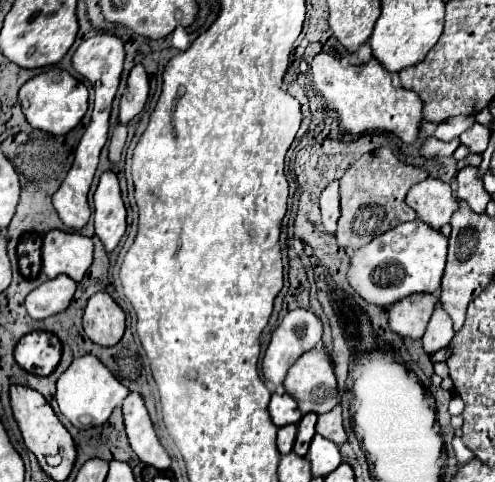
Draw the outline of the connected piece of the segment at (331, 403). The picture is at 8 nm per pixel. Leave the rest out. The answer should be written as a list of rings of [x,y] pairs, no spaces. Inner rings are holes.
[[[312,348],[312,350],[304,352],[288,370],[284,388],[298,402],[298,408],[302,410],[302,414],[308,414],[308,412],[324,414],[324,412],[332,410],[338,404],[338,388],[336,388],[332,360],[330,360],[330,354],[326,352],[326,348]]]

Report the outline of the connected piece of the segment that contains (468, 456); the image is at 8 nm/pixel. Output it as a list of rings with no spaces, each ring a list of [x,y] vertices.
[[[454,438],[454,442],[452,442],[452,446],[454,446],[454,452],[456,452],[456,460],[458,460],[458,466],[464,466],[466,462],[470,462],[472,458],[474,458],[474,454],[462,444],[462,440],[460,438]]]

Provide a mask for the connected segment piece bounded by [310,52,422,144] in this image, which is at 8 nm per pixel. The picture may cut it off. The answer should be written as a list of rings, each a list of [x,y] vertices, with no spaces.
[[[322,52],[312,60],[310,76],[314,88],[338,114],[340,126],[346,134],[364,134],[368,130],[378,130],[396,134],[404,144],[414,144],[422,122],[422,100],[410,90],[394,88],[390,74],[380,66],[378,60],[372,58],[364,66],[342,66],[340,60]]]

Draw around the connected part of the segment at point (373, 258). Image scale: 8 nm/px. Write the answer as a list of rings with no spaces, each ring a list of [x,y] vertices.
[[[414,220],[398,224],[386,234],[374,238],[370,244],[362,246],[362,262],[386,262],[386,306],[390,306],[410,294],[438,292],[446,264],[446,250],[448,250],[448,238],[444,234],[440,234],[438,230],[430,230],[430,226],[426,226],[422,220]]]

